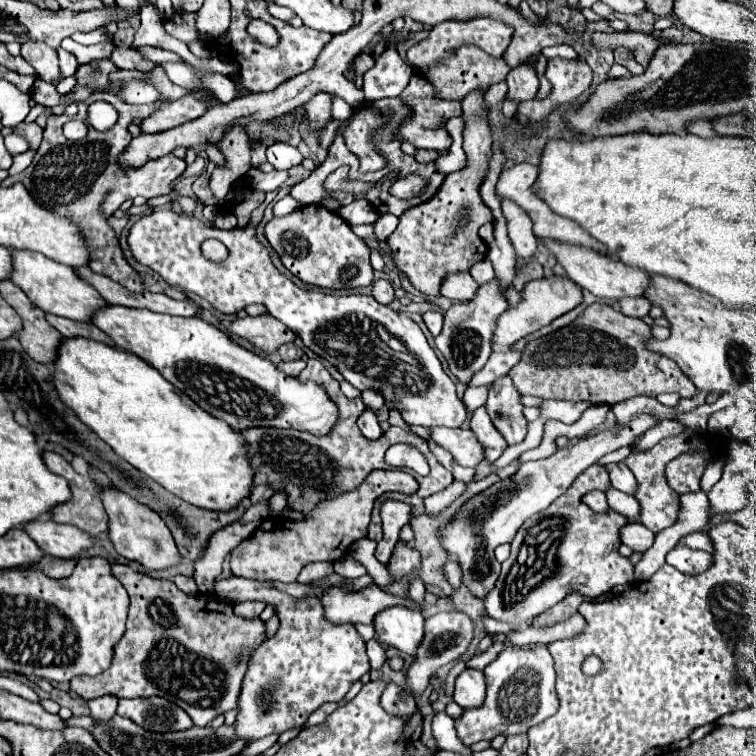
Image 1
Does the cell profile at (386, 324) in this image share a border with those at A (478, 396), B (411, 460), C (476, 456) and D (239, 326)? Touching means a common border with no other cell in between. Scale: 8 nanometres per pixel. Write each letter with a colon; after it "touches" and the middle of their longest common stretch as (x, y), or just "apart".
A: touches (466, 406)
B: apart
C: touches (445, 426)
D: touches (282, 322)

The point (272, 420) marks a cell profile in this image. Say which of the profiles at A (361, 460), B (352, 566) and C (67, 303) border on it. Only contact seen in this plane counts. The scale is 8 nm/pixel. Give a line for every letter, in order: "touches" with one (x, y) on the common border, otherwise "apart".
A: touches (302, 430)
B: apart
C: touches (99, 311)

